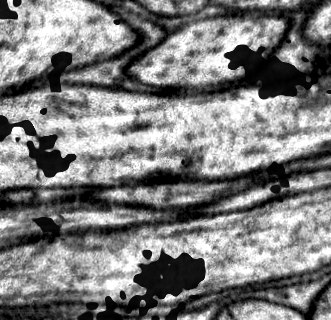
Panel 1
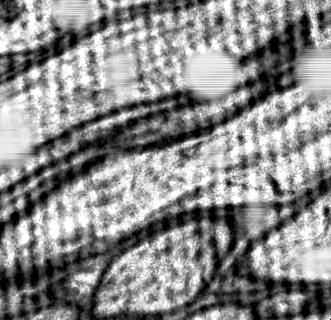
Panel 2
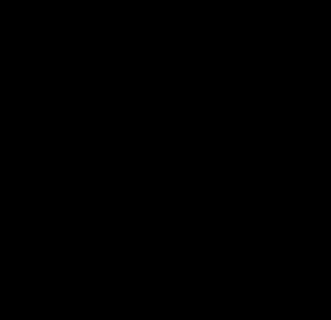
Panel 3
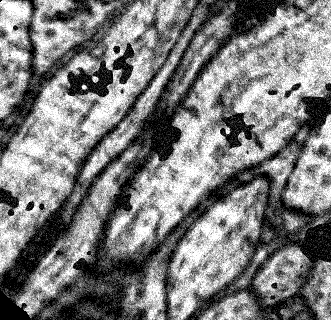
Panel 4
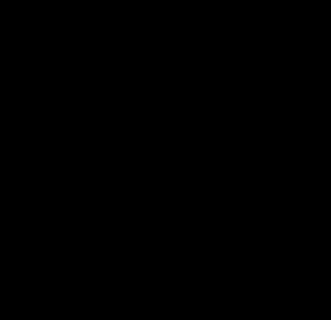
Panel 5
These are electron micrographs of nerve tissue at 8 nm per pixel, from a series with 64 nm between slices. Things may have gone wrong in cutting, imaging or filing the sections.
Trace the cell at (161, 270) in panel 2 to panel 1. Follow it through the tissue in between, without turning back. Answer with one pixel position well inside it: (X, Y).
(216, 51)

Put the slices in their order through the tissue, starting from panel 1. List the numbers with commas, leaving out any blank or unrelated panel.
1, 2, 4

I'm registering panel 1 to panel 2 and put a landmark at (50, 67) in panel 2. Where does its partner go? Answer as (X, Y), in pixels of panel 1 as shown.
(245, 275)

